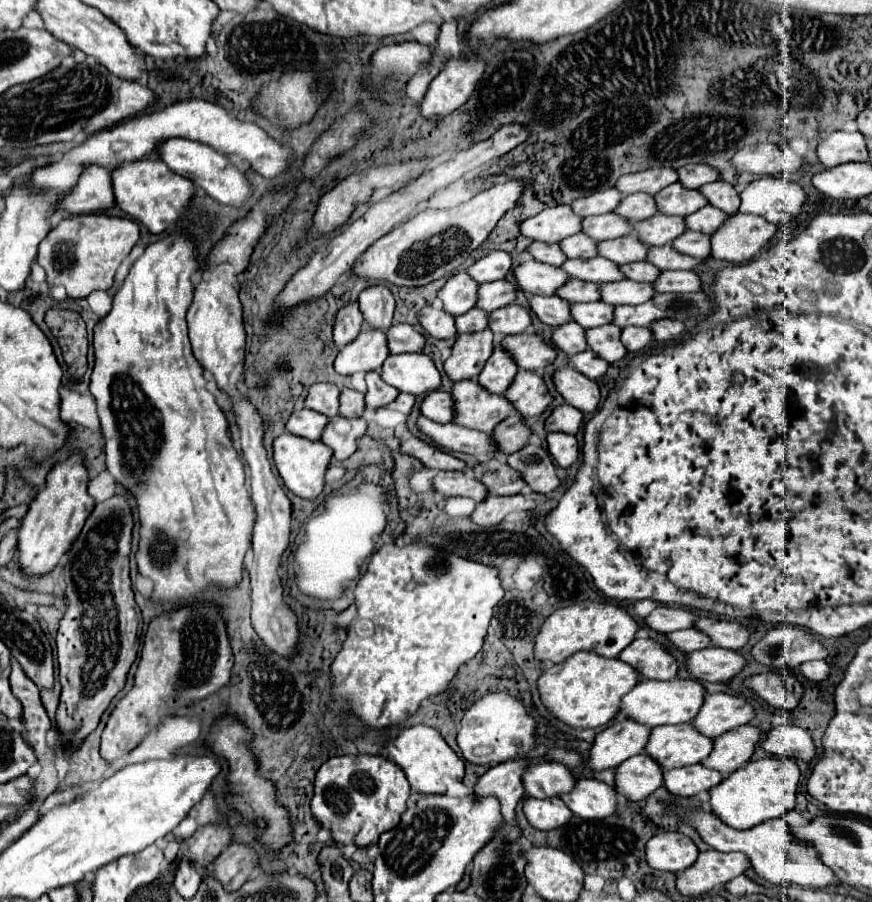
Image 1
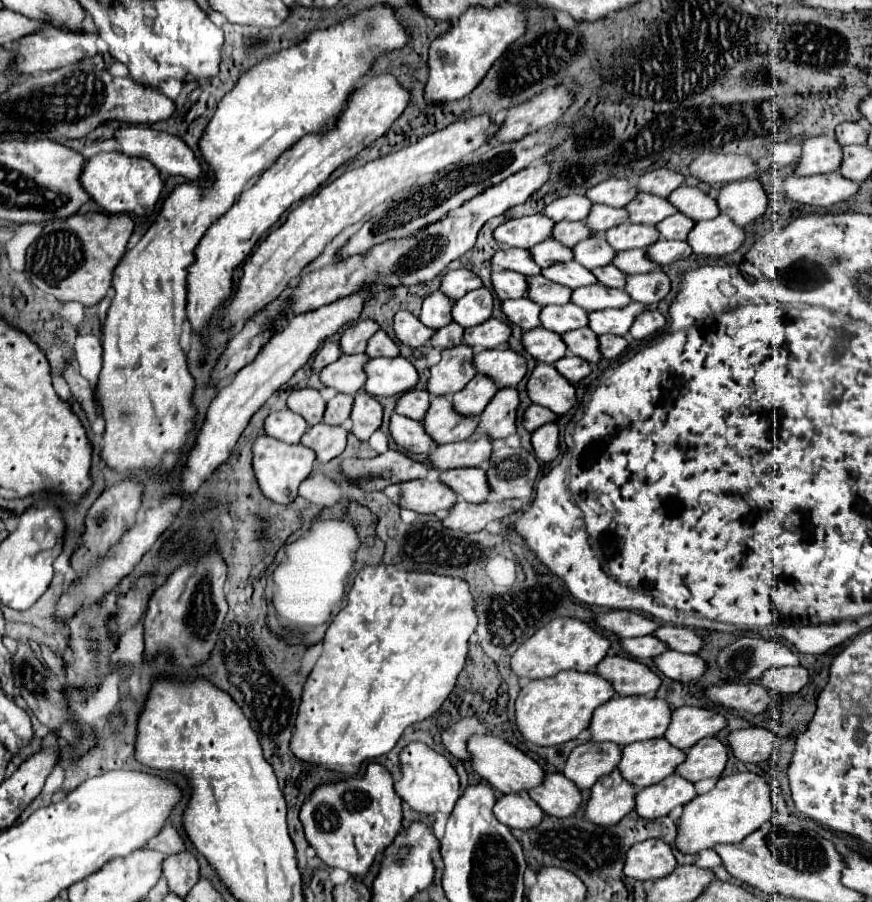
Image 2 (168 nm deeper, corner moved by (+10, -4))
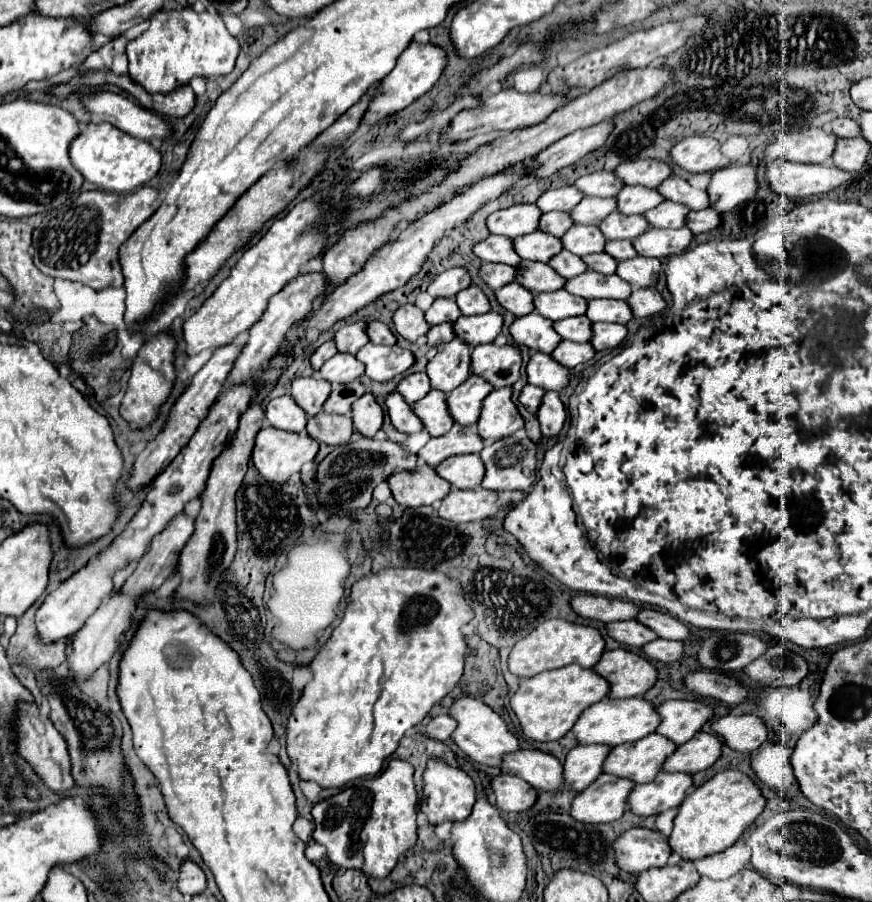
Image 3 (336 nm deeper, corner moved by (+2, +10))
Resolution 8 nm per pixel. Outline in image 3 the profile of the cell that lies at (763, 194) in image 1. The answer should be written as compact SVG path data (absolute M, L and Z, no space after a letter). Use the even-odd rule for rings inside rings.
M751 164L725 166L711 174L711 182L707 186L711 208L715 208L721 214L753 198L755 192L757 192L757 180L755 180L755 168Z

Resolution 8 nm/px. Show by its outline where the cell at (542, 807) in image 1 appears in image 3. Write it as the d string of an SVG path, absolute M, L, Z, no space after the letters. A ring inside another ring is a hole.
M499 774L491 780L491 788L503 812L525 812L537 800L537 790L517 776Z

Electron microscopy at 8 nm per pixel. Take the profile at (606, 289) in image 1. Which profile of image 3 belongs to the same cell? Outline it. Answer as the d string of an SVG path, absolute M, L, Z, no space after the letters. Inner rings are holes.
M583 272L563 286L569 294L581 296L585 300L593 298L615 298L615 300L627 300L631 294L631 286L625 284L625 280L613 276L601 276L599 272Z

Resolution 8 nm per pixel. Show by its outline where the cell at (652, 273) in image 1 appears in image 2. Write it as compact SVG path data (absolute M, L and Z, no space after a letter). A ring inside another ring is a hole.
M613 264L603 266L603 268L595 268L591 272L597 276L597 280L603 286L609 286L609 288L625 288L627 274L621 274L621 270L617 270L617 266L613 266Z

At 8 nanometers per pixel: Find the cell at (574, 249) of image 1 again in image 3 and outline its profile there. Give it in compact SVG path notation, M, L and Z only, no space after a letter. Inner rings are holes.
M541 230L525 236L517 236L513 240L513 246L521 258L533 260L533 262L549 262L557 252L563 250L559 238L545 234Z

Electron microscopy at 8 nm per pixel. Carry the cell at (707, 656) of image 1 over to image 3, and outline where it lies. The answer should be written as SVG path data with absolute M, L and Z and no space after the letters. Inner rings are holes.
M663 638L651 640L649 644L641 646L641 650L643 650L645 658L659 660L665 664L677 662L683 656L683 644L681 642L671 642L671 640L663 640Z

